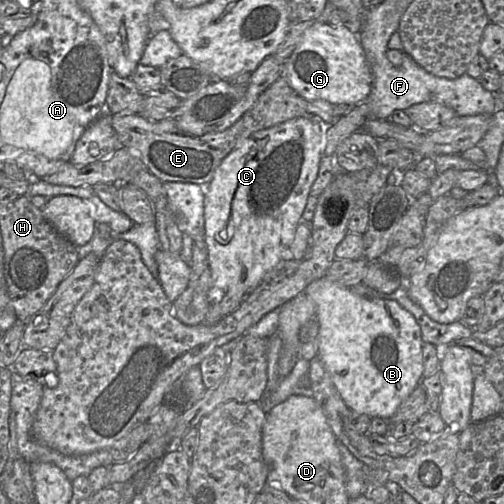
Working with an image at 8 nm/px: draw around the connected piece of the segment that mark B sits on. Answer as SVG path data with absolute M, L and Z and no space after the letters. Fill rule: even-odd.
M327 276L312 281L304 291L314 302L319 323L318 357L350 410L371 418L390 419L421 383L423 354L421 328L415 317L396 300L366 298Z

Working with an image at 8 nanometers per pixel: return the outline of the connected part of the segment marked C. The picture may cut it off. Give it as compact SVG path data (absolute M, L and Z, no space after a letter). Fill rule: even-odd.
M300 116L258 130L231 150L216 168L204 195L204 244L211 272L211 288L207 294L209 303L218 303L229 290L250 293L266 273L287 255L311 186L318 175L325 133L330 126L319 116ZM222 231L227 233L224 240L218 237Z

